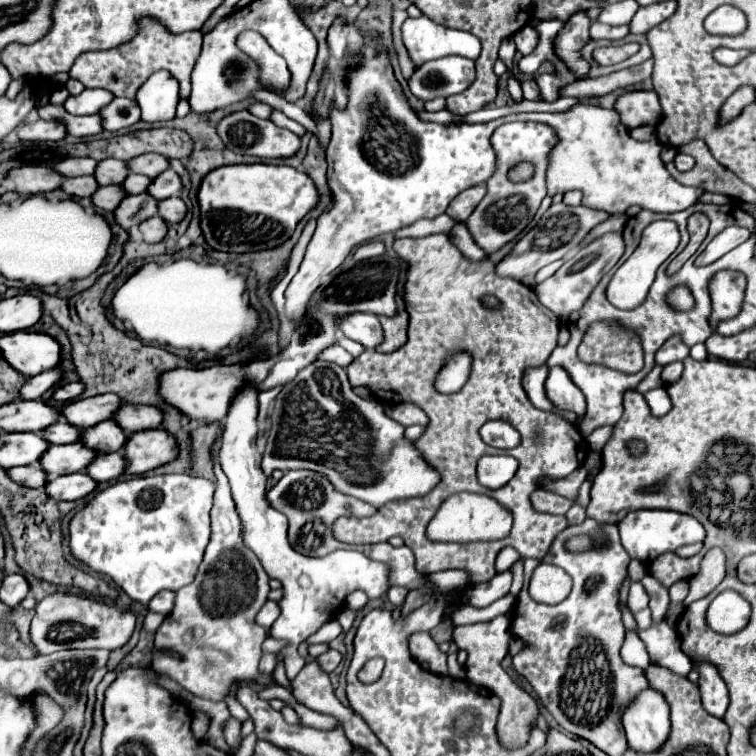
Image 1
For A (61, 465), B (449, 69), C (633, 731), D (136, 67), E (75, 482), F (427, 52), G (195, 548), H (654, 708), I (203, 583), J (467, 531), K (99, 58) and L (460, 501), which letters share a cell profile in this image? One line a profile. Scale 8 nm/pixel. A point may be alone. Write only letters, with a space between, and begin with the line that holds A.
A
B
C H
D K
E
F
G
I
J L

